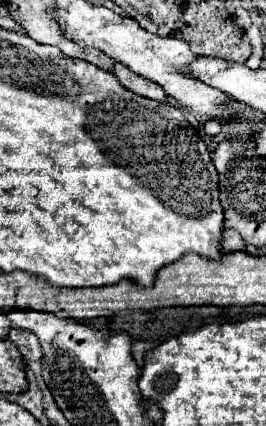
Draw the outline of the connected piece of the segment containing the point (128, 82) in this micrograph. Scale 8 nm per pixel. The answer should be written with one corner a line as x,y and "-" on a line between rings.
115,63
115,65
113,65
113,75
119,79
119,83
121,83
125,89
129,89
129,91
141,95
141,97
155,99
155,101
161,101
161,103
167,101
167,95
163,93
163,89
161,89
157,83
153,83
153,81
149,81
149,79
145,79
145,77
139,77
139,75
135,75
135,73
131,73
131,69
127,69
127,67
121,65
121,63

